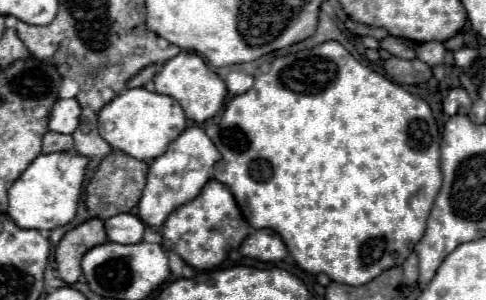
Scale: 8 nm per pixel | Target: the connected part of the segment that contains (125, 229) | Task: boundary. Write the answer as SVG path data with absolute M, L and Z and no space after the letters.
M117 214L105 220L105 232L109 242L117 244L137 244L143 238L145 224L133 214Z

